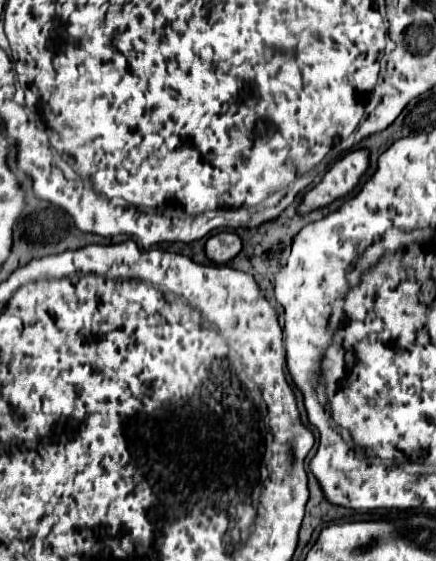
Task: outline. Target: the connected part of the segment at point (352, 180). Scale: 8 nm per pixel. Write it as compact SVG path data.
M356 149L344 155L340 161L336 161L330 171L322 177L318 185L314 185L304 199L296 205L298 215L308 215L316 209L328 207L336 199L348 195L354 191L354 187L360 183L360 177L370 167L370 153L368 149Z

